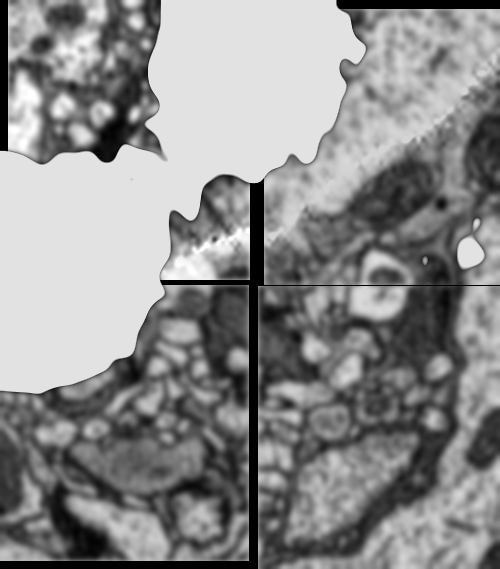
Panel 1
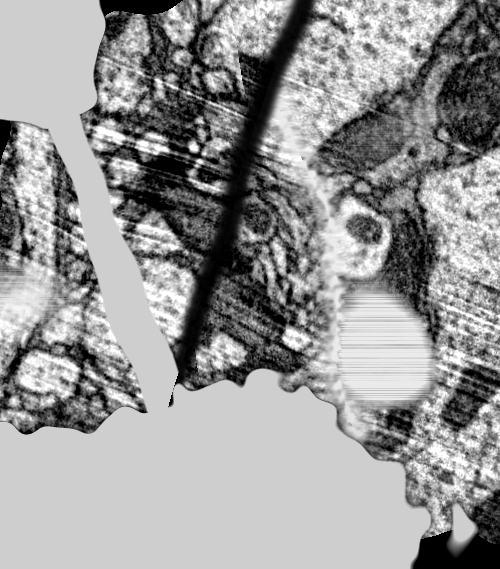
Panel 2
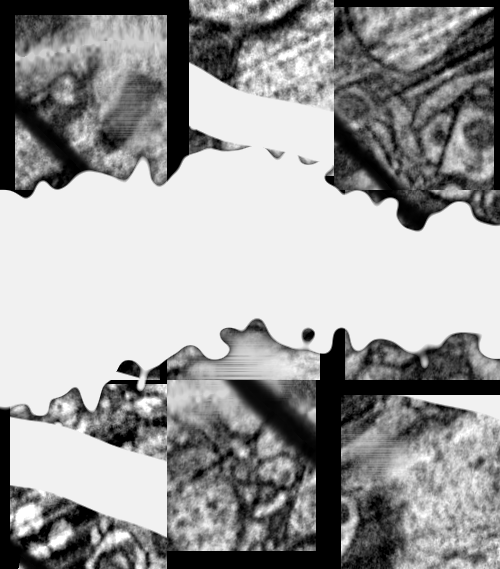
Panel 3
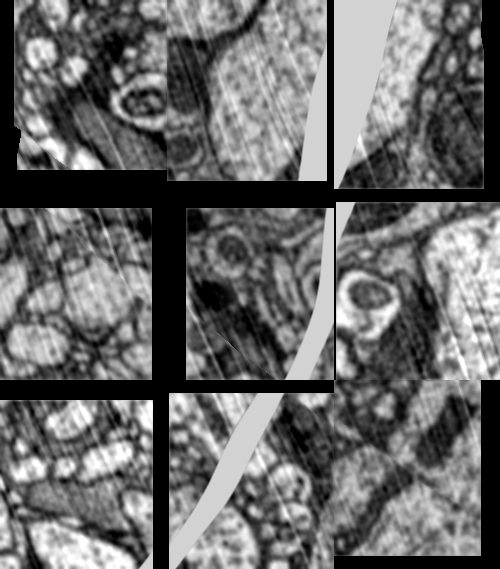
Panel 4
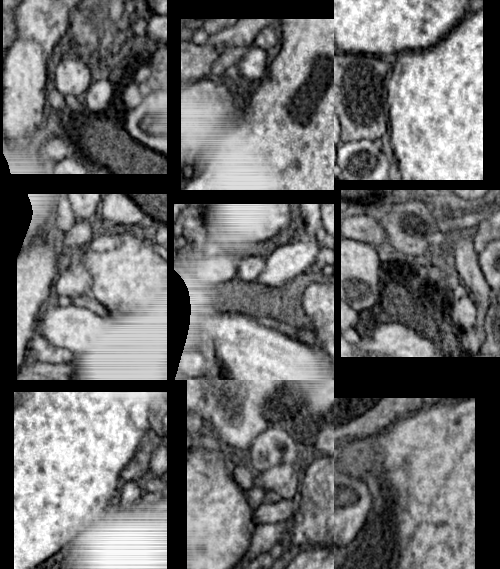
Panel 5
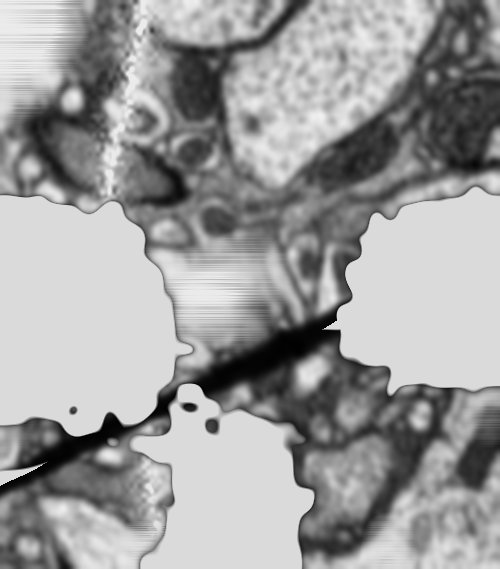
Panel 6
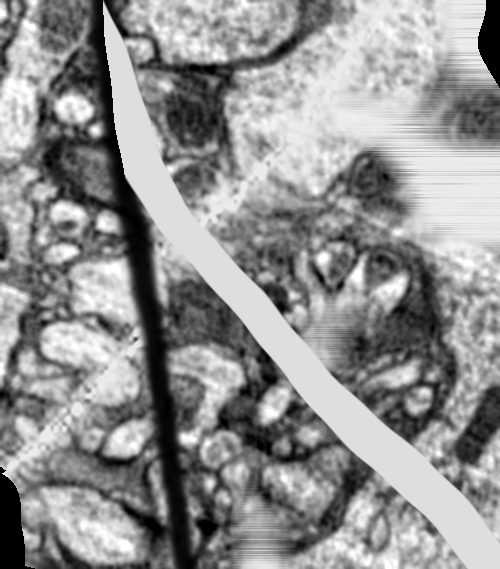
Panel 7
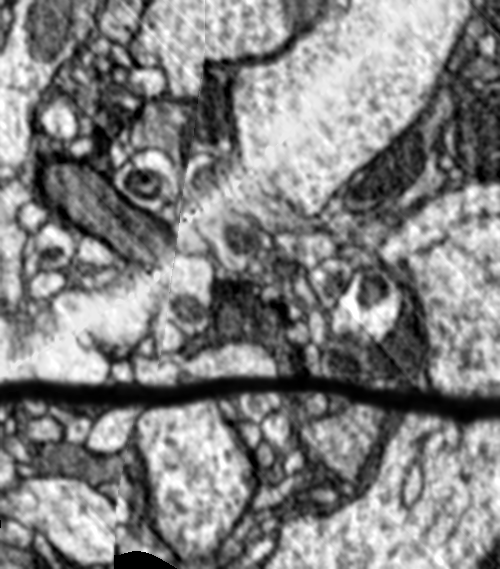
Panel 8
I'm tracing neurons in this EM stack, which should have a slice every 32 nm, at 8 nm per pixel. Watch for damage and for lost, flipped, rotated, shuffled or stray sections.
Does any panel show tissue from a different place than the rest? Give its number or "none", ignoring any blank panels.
none

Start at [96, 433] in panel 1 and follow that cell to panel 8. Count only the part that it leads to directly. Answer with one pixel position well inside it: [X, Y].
[77, 431]

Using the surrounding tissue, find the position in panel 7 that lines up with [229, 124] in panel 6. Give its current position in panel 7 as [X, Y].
[235, 149]

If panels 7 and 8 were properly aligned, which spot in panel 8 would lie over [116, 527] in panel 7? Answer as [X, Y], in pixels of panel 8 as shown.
[105, 523]

